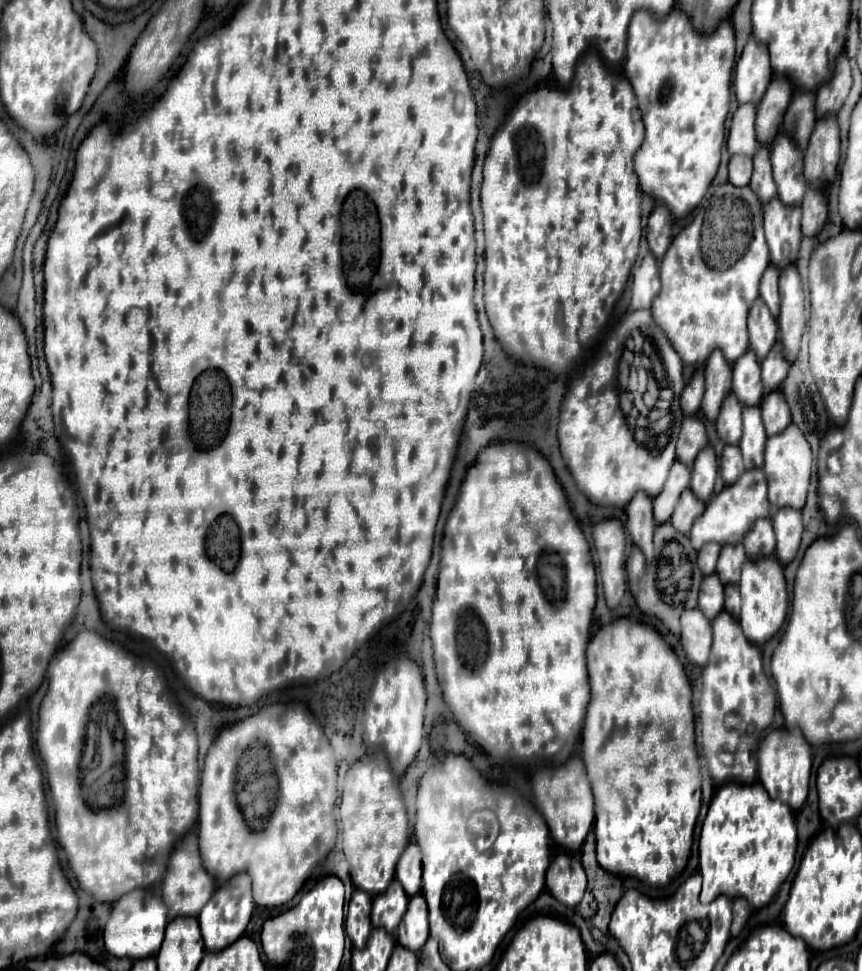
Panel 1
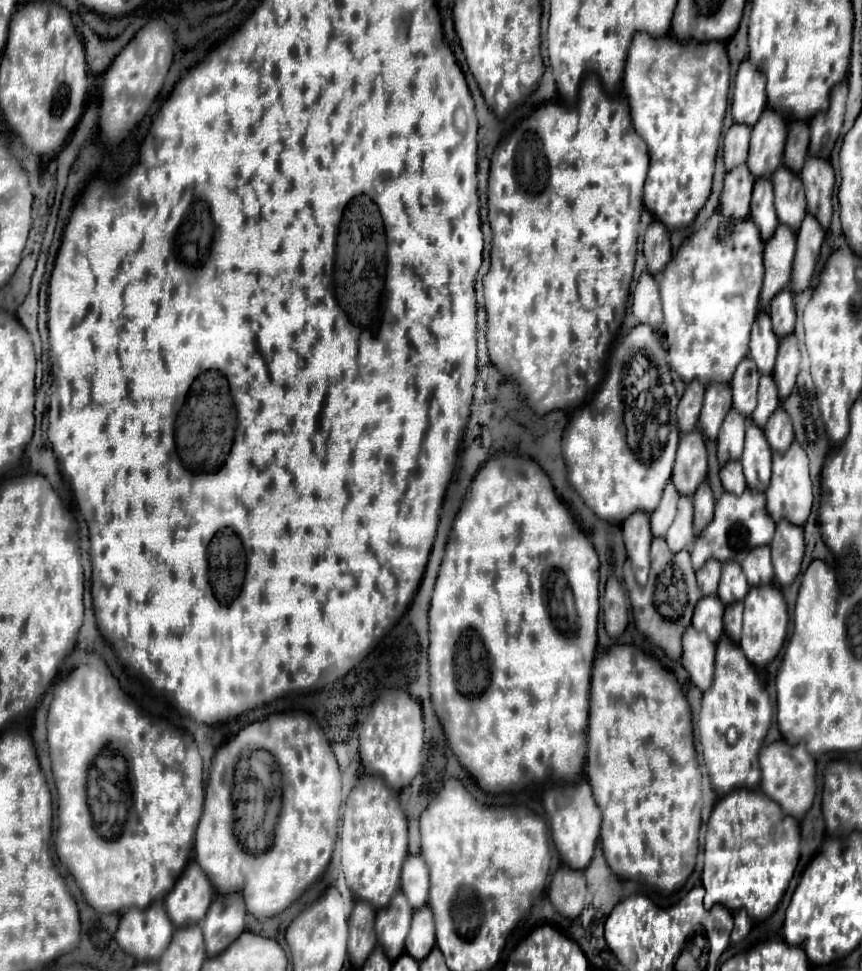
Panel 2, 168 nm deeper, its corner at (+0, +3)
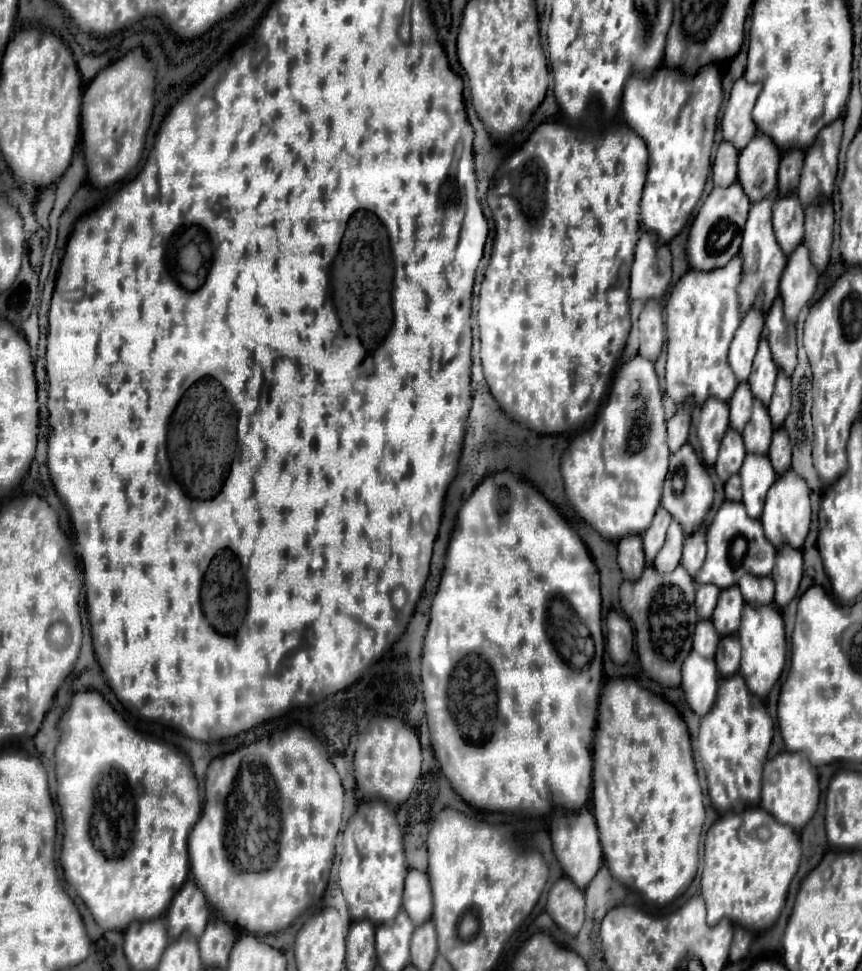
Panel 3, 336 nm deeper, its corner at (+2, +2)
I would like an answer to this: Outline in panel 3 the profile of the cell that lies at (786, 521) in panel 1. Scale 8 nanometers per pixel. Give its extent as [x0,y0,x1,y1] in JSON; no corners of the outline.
[772,546,802,610]

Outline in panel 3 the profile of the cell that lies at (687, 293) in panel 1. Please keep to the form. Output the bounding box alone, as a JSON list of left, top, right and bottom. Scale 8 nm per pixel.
[666,256,742,406]

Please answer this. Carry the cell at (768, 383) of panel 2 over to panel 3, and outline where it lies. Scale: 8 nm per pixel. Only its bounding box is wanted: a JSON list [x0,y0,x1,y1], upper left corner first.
[742,400,772,454]

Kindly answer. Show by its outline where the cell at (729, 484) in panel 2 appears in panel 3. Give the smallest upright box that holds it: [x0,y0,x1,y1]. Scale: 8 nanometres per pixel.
[726,476,742,502]

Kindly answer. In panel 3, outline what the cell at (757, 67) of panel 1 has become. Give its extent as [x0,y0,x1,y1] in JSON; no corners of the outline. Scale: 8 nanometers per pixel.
[722,78,760,150]

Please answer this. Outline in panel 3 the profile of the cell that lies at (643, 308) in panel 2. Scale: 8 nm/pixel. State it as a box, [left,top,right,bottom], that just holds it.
[640,304,664,362]

